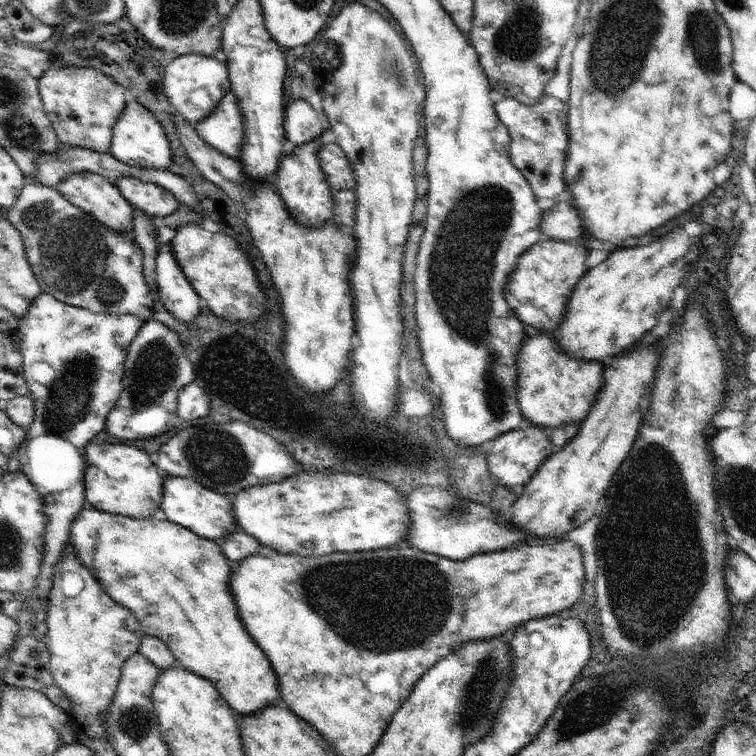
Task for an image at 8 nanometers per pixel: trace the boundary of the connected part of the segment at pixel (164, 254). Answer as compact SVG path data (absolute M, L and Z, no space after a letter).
M172 242L160 246L156 257L156 286L162 306L180 322L192 322L200 314L200 297L184 274Z

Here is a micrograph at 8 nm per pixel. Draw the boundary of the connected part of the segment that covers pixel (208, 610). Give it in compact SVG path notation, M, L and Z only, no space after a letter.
M82 508L74 518L69 542L80 562L100 582L104 592L116 604L134 612L142 632L166 644L186 670L210 680L238 717L248 716L278 698L276 676L266 654L258 648L258 644L254 644L254 640L250 640L250 634L238 620L236 604L228 590L233 564L224 556L218 542L200 538L160 515L137 519L86 508Z

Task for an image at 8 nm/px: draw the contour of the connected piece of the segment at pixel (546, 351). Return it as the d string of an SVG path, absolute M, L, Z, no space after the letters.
M538 330L539 335L524 334L516 370L518 370L517 403L522 414L547 431L564 426L564 424L582 424L594 402L598 400L598 392L604 384L604 368L596 360L570 360L566 352L562 352L562 344L558 332Z

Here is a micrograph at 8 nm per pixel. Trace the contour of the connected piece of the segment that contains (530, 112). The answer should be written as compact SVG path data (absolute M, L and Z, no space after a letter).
M544 96L532 106L526 106L512 97L500 97L496 114L509 130L509 154L512 164L531 184L536 200L554 198L565 189L563 182L564 161L568 148L568 136L564 132L564 120L560 112L564 102Z

